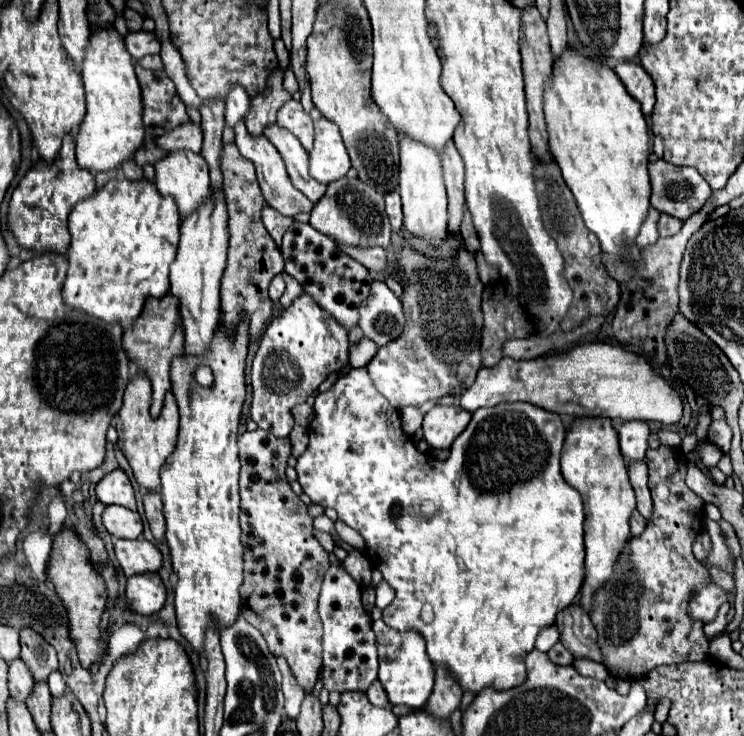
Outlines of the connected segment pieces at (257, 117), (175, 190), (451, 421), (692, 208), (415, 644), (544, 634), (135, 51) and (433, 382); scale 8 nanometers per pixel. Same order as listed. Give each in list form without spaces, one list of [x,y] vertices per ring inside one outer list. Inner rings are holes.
[[[276,66],[268,76],[266,90],[260,92],[258,96],[250,96],[250,110],[244,122],[252,136],[260,136],[264,126],[276,122],[276,112],[282,108],[284,102],[292,98],[292,94],[288,94],[282,88],[282,78],[284,78],[284,72],[280,66]]]
[[[188,150],[170,152],[166,158],[154,164],[156,170],[156,186],[160,194],[172,196],[178,204],[180,218],[192,214],[204,198],[210,194],[210,178],[208,178],[208,164],[206,160]]]
[[[434,406],[422,422],[424,440],[432,448],[448,448],[468,426],[470,416],[472,414],[460,406]]]
[[[658,160],[654,164],[648,164],[648,174],[650,174],[650,184],[652,184],[650,204],[658,212],[670,214],[670,216],[674,216],[678,220],[690,218],[710,198],[710,186],[706,184],[706,180],[694,168],[680,168],[680,166],[668,164],[664,160]]]
[[[376,620],[372,624],[372,628],[376,634],[378,660],[380,660],[378,680],[384,684],[390,704],[392,706],[406,704],[410,708],[422,708],[426,704],[428,696],[432,694],[432,686],[434,686],[434,664],[430,662],[430,658],[426,654],[424,638],[416,630],[396,632],[394,628],[386,626],[384,620]]]
[[[552,624],[552,626],[544,626],[542,632],[538,634],[536,648],[538,648],[540,652],[548,652],[548,650],[558,642],[558,638],[560,638],[560,632],[558,632],[556,624]]]
[[[130,32],[125,38],[125,46],[129,54],[136,60],[140,60],[146,54],[158,54],[160,52],[160,38],[154,32]]]
[[[462,244],[458,248],[458,254],[454,260],[432,260],[410,246],[404,246],[398,256],[398,272],[406,280],[406,288],[402,290],[402,310],[406,318],[404,334],[390,344],[378,348],[376,356],[368,362],[368,374],[376,386],[376,390],[390,400],[394,408],[406,408],[406,406],[420,406],[428,400],[442,398],[442,396],[460,396],[462,384],[464,390],[468,390],[476,378],[478,368],[482,368],[482,356],[480,356],[480,338],[482,338],[482,292],[484,284],[478,278],[476,270],[476,252],[468,252]]]

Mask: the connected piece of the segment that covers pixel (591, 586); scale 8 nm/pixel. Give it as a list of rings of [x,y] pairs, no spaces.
[[[576,418],[566,432],[564,448],[560,454],[560,468],[564,480],[574,486],[584,498],[584,544],[586,544],[586,580],[582,586],[580,604],[588,612],[592,594],[614,572],[624,540],[630,536],[630,514],[636,508],[634,490],[628,478],[626,460],[620,454],[618,432],[610,418]]]

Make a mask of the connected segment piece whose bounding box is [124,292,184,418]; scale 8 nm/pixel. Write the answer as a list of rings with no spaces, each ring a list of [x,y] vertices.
[[[168,292],[162,298],[148,298],[140,316],[124,330],[124,348],[130,356],[130,360],[136,364],[138,370],[144,370],[152,382],[152,390],[154,390],[154,400],[152,400],[152,416],[156,418],[162,402],[164,402],[164,394],[170,390],[170,360],[176,354],[184,352],[184,328],[180,324],[180,308],[178,308],[178,300],[176,296],[172,296],[172,292]]]

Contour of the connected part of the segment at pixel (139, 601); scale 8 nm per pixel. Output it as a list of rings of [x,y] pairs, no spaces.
[[[136,574],[128,578],[126,598],[134,612],[142,616],[152,616],[160,612],[166,602],[166,588],[160,574]]]

